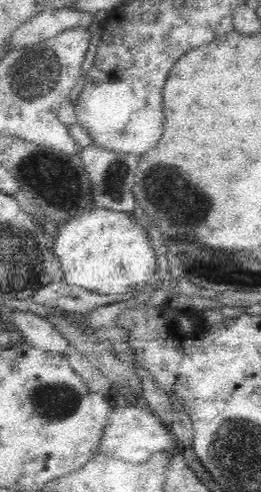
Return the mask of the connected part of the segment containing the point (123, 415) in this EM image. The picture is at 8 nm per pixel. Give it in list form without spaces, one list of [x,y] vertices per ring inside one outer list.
[[[126,400],[110,413],[108,425],[104,427],[103,442],[100,452],[108,451],[108,455],[128,459],[128,461],[146,461],[155,454],[175,453],[178,440],[170,430],[164,419],[158,418],[150,411],[146,411],[141,404],[134,404],[134,400]]]

